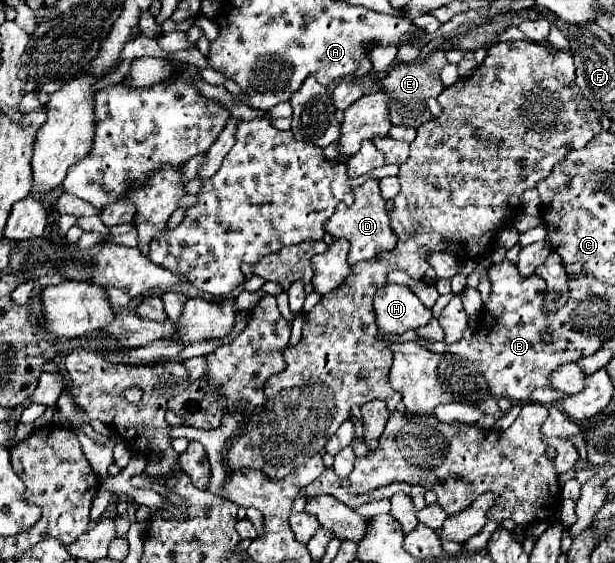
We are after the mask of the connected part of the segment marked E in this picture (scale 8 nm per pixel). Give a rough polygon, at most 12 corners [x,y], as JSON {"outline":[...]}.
{"outline":[[444,50],[398,62],[382,78],[394,126],[432,118],[426,100],[444,86]]}

